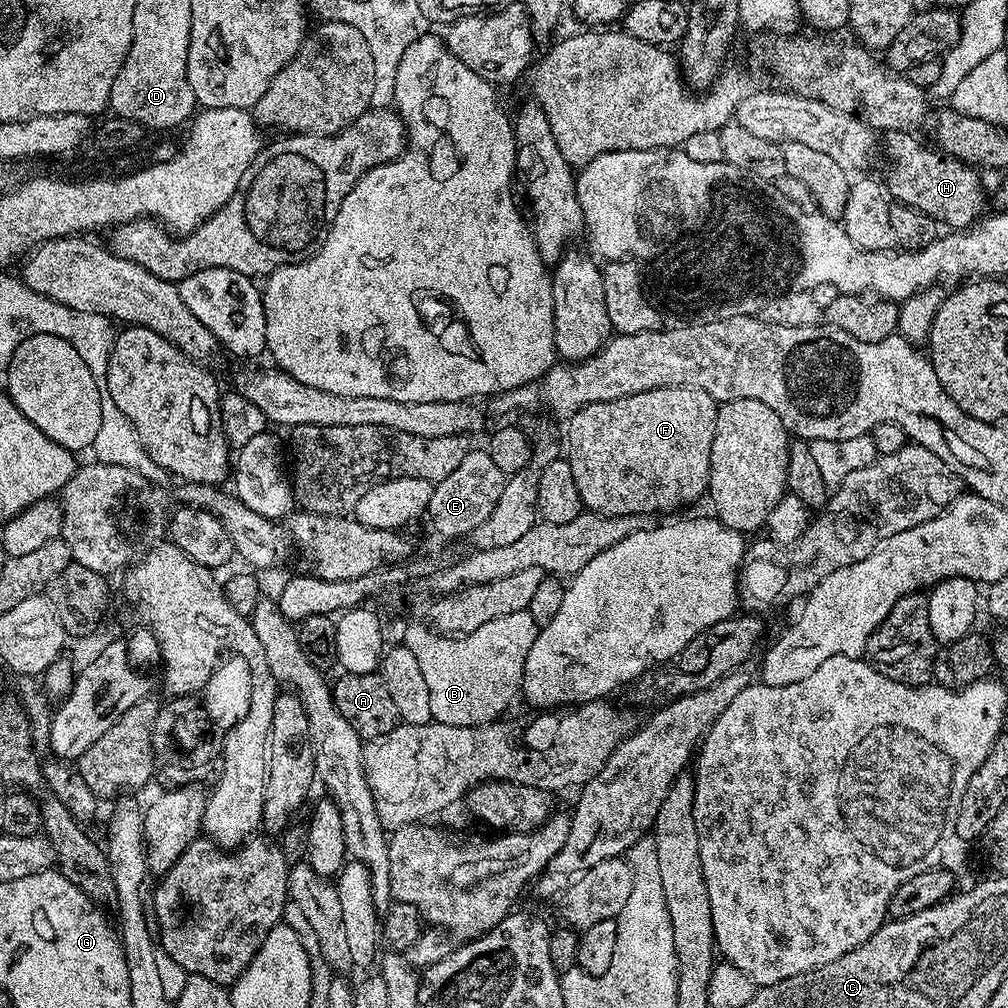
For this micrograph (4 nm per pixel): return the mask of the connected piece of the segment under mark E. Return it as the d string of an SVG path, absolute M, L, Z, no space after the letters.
M473 448L449 477L437 481L428 503L427 519L446 538L467 537L489 519L498 504L506 481L505 471L497 466L485 449Z

